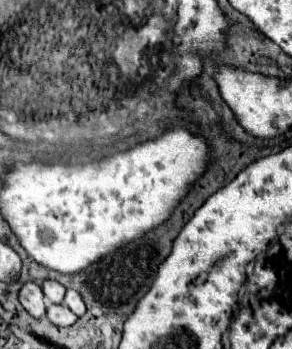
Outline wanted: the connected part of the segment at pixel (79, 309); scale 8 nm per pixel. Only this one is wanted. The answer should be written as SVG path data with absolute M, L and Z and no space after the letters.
M68 288L68 290L66 290L64 304L66 304L66 306L68 306L76 316L82 316L82 314L86 312L86 306L84 306L82 296L80 296L76 290L72 290L72 288Z

